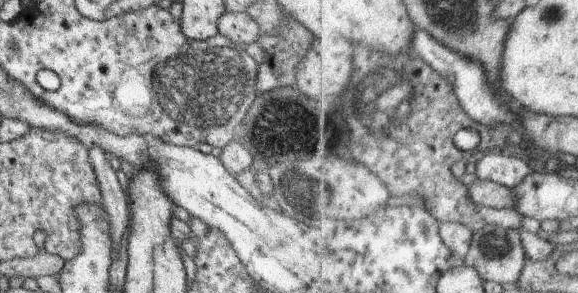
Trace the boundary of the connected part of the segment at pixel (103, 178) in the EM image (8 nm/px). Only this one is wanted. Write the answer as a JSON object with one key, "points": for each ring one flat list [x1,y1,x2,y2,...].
{"points":[[91,147,88,151,88,160,92,165,92,169,96,178,97,188,100,190,101,204,108,214,108,221,110,222,110,245,112,246,112,256,110,262,114,257,115,248,119,241,121,234,123,234,127,220,127,208,123,190,115,177,115,172,109,167,109,163,105,162,105,154,99,147]]}

